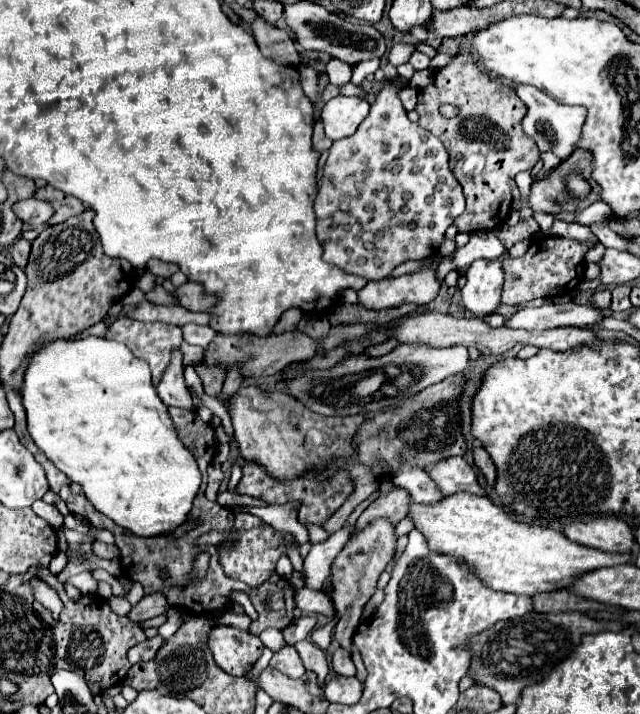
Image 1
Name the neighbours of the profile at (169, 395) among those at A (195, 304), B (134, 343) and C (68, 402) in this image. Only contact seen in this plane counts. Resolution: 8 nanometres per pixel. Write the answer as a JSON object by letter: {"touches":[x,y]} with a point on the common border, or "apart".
{"A":"apart","B":{"touches":[168,366]},"C":{"touches":[160,397]}}

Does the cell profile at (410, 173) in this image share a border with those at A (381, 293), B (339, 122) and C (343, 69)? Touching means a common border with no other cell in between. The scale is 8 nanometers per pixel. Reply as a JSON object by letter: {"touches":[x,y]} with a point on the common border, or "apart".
{"A":{"touches":[377,280]},"B":{"touches":[357,128]},"C":"apart"}

